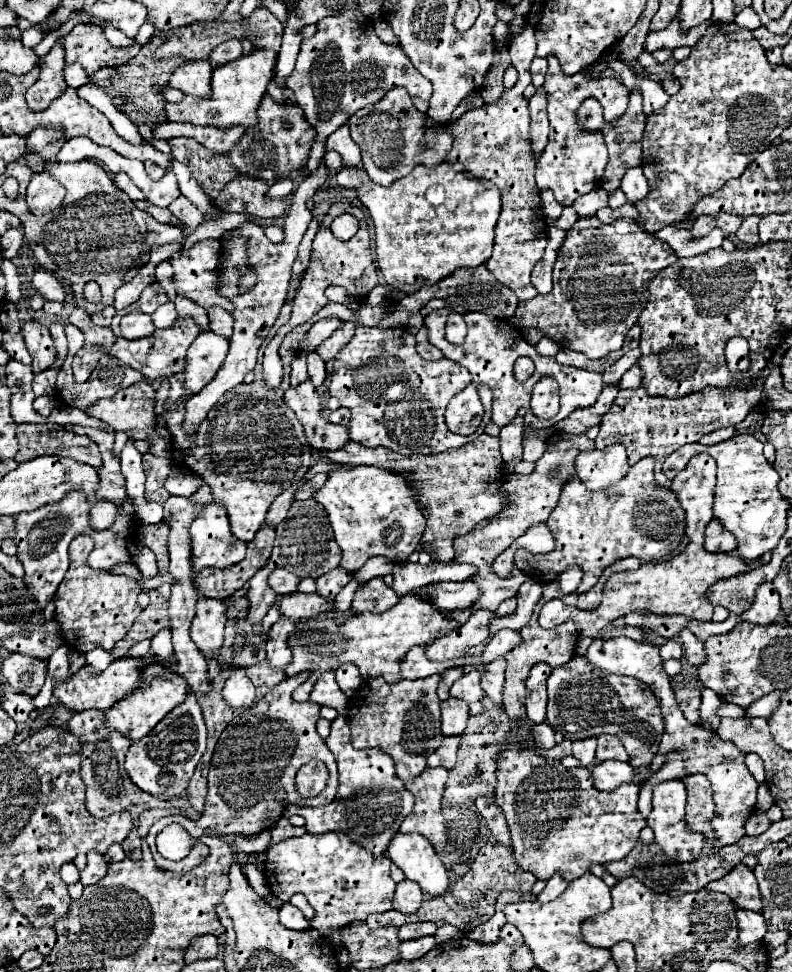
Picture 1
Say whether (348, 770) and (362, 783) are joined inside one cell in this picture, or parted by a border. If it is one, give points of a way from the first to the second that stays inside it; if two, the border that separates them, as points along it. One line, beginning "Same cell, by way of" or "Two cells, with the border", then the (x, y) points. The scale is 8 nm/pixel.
Same cell, by way of (356, 776)

